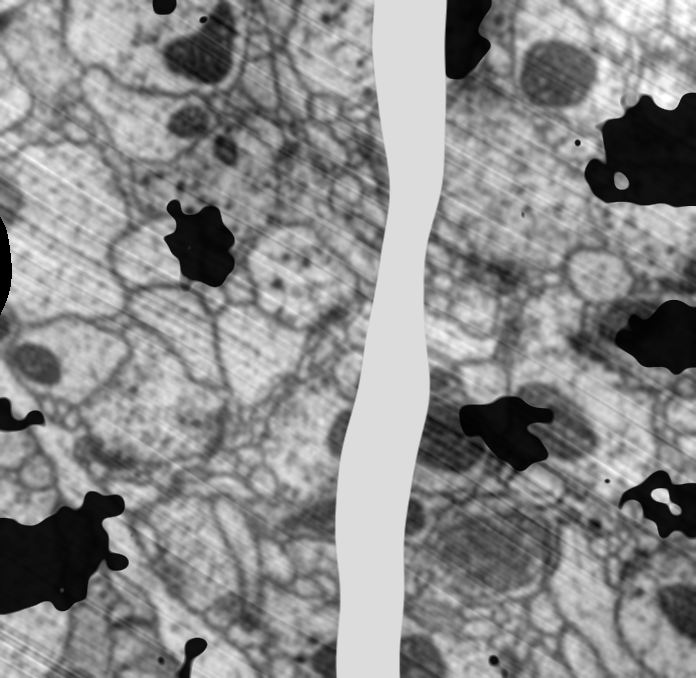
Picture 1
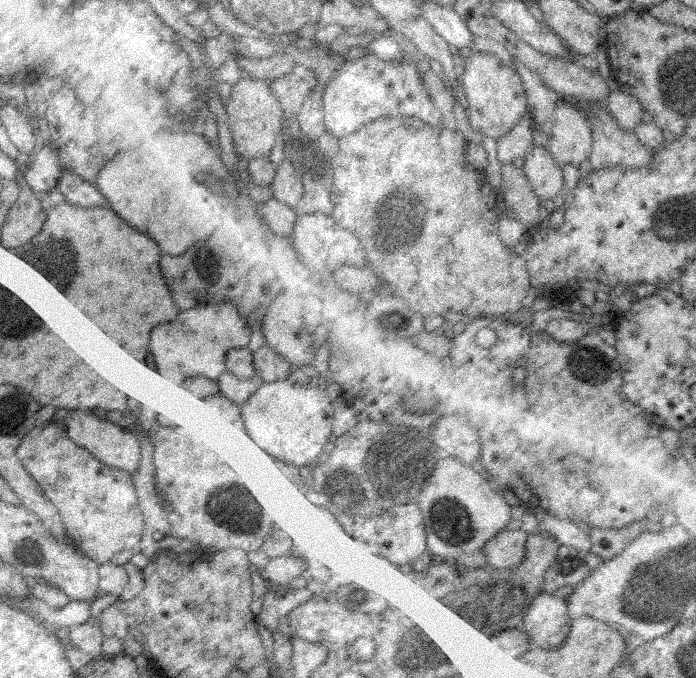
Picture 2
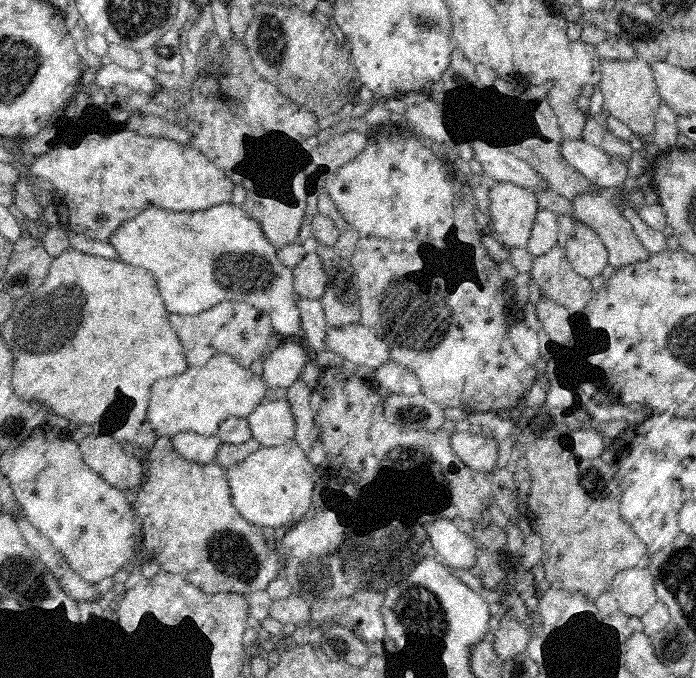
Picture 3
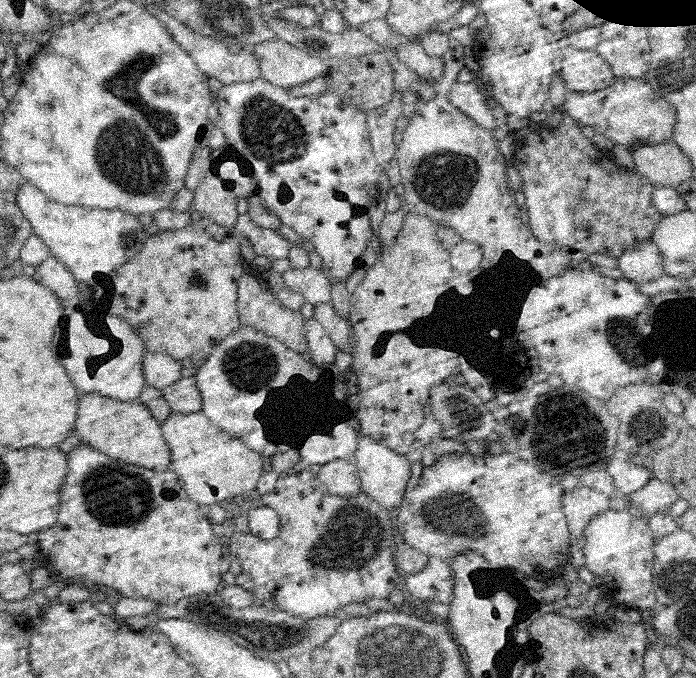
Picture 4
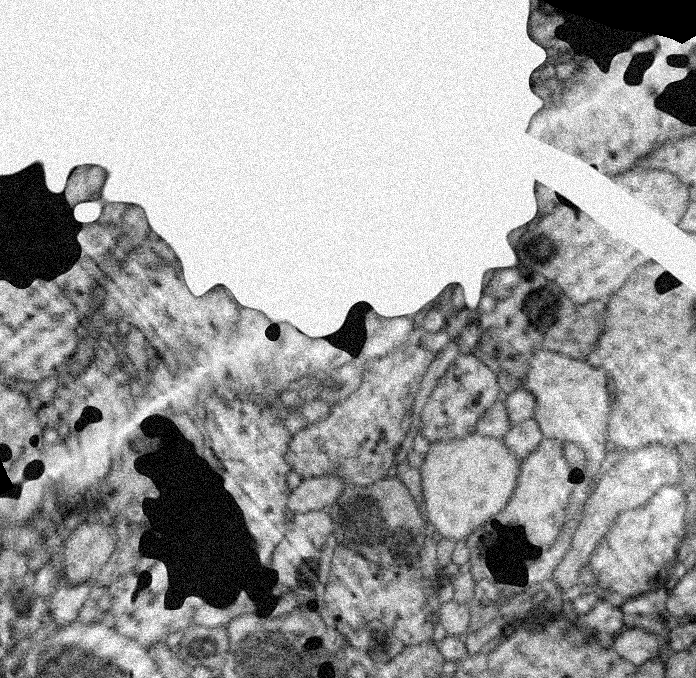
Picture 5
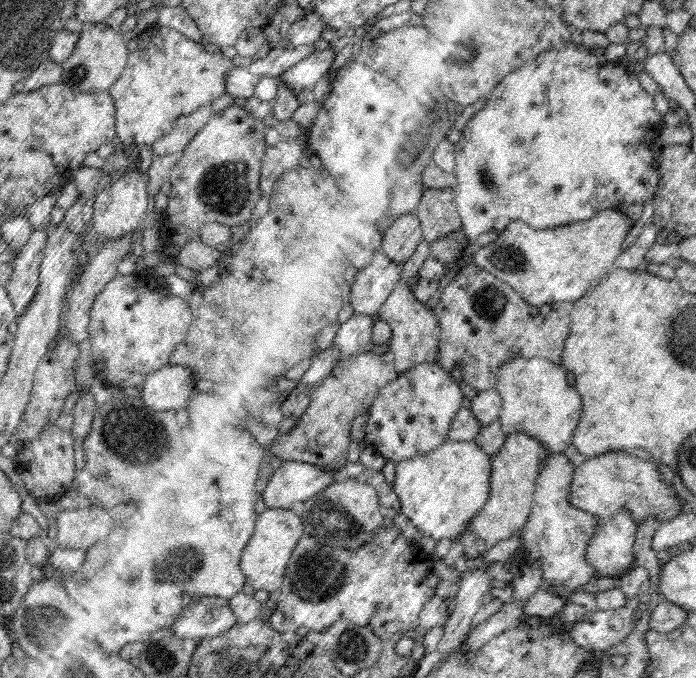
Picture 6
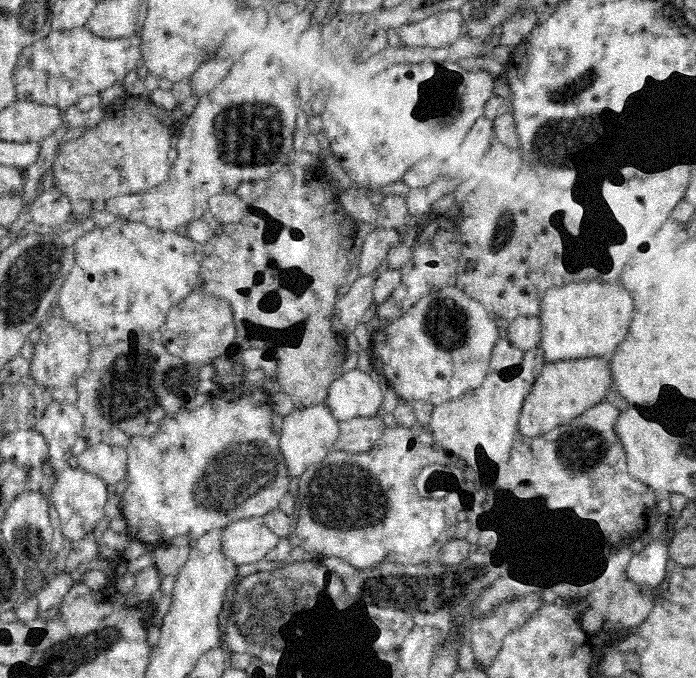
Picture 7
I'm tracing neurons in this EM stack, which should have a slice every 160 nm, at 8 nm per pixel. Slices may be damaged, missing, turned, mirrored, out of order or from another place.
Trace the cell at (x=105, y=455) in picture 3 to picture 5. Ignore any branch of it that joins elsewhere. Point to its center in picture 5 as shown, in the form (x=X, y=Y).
(x=636, y=477)

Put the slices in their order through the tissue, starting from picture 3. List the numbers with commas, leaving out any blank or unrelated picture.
3, 2, 5, 6, 1, 7, 4

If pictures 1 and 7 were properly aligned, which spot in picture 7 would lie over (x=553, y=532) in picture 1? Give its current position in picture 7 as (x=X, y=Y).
(x=207, y=590)

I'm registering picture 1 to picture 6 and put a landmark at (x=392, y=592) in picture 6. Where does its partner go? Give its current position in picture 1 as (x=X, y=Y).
(x=310, y=458)

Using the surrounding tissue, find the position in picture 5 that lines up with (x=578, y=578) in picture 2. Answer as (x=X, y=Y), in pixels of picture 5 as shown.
(x=185, y=664)

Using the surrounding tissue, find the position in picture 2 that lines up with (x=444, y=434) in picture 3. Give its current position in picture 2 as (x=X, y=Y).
(x=442, y=340)

